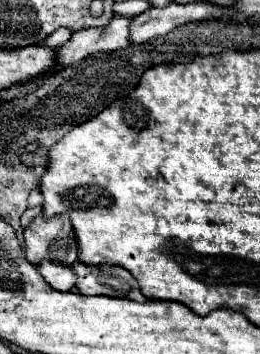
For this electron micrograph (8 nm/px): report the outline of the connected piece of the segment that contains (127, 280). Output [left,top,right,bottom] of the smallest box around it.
[74,261,146,301]

